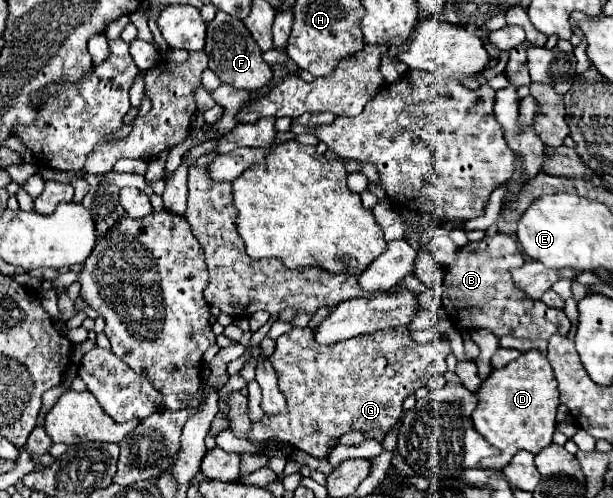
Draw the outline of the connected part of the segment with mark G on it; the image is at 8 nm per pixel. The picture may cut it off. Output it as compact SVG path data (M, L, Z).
M406 327L384 329L374 335L362 335L346 339L334 345L316 343L312 329L292 329L290 333L276 339L276 351L270 361L278 371L278 385L286 397L286 411L280 415L264 415L258 423L250 427L246 439L252 443L280 441L294 449L306 451L312 457L326 459L332 445L350 431L364 433L366 439L382 441L388 431L398 423L402 415L402 401L412 395L418 387L424 387L430 377L446 373L446 355L450 353L448 343L414 343Z

